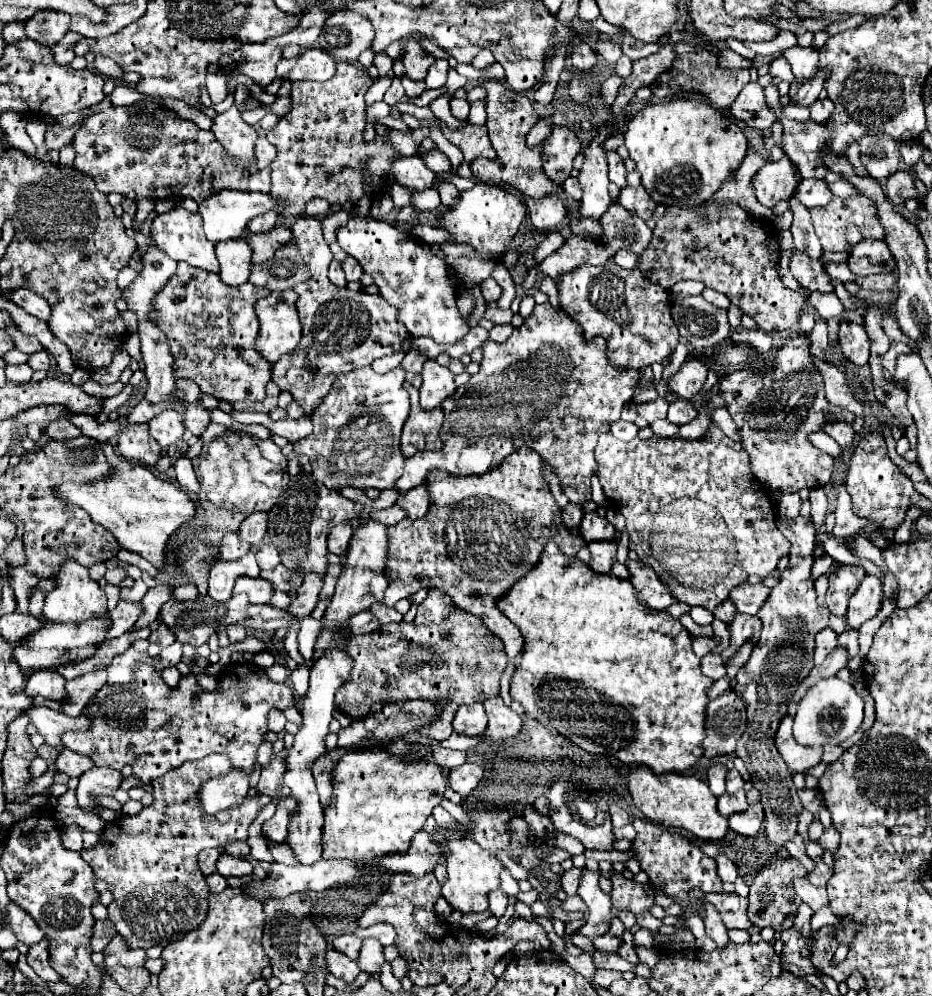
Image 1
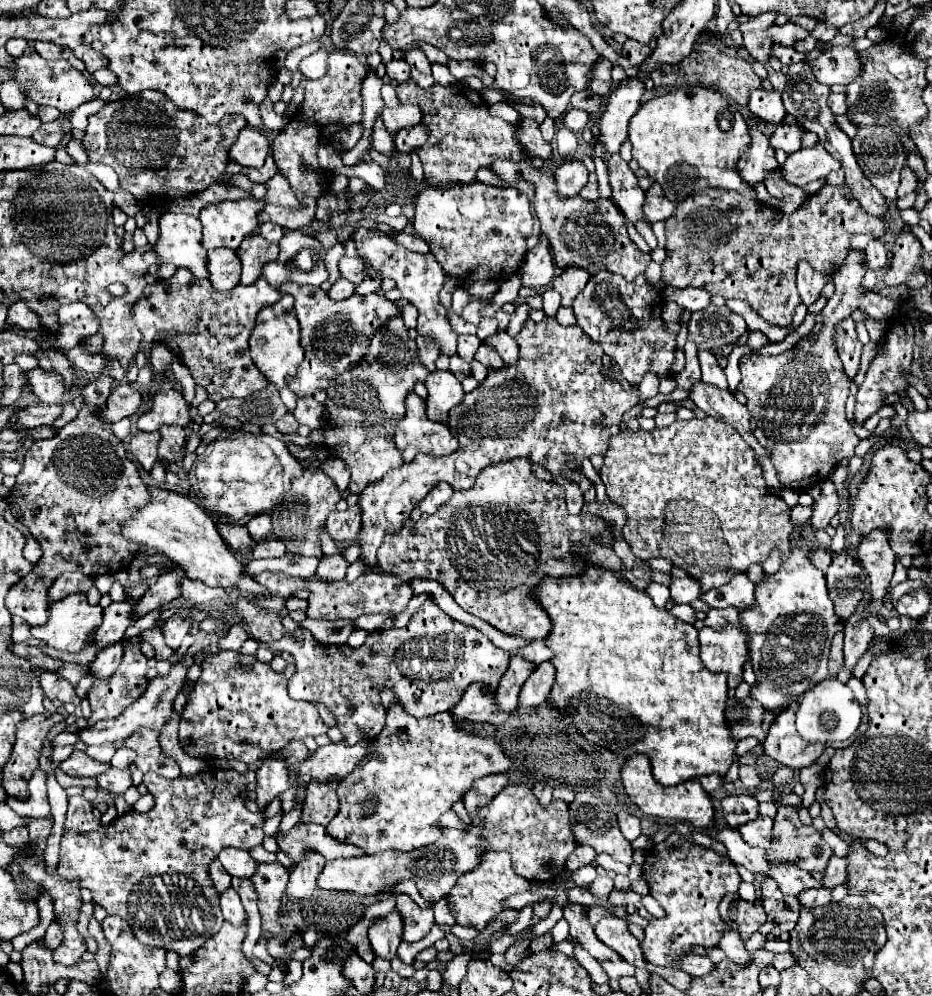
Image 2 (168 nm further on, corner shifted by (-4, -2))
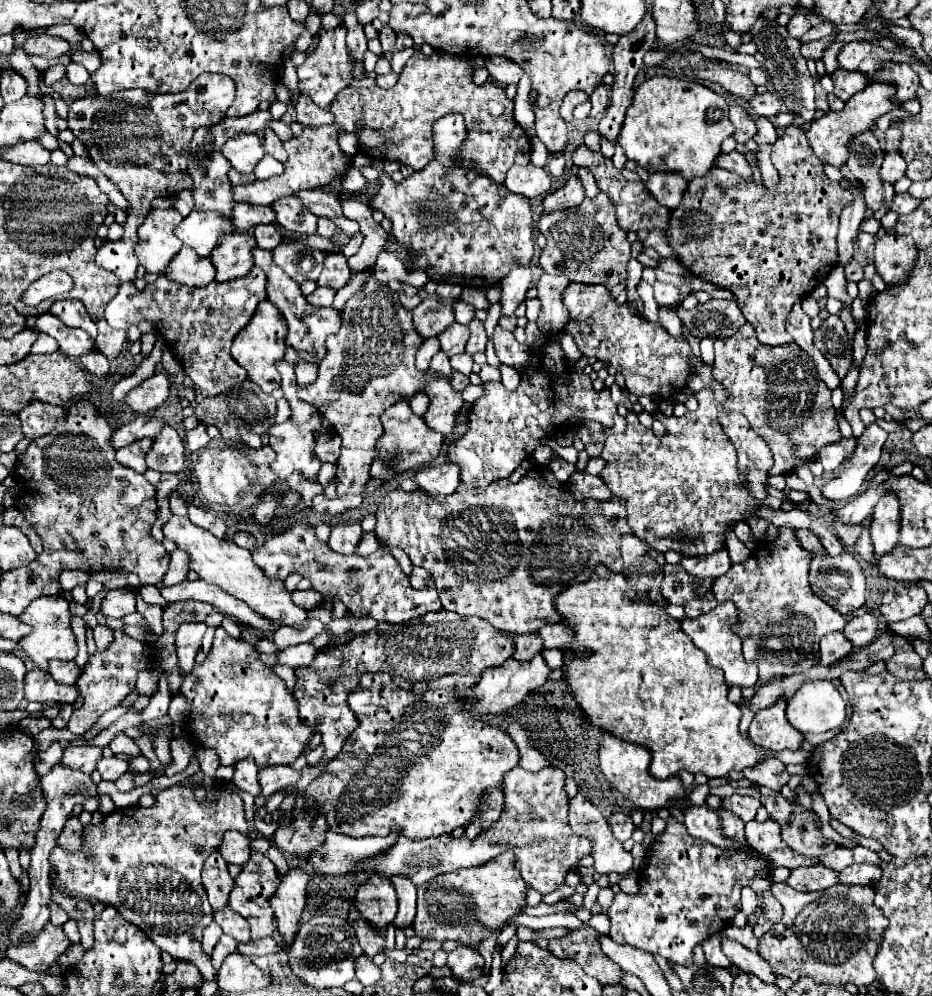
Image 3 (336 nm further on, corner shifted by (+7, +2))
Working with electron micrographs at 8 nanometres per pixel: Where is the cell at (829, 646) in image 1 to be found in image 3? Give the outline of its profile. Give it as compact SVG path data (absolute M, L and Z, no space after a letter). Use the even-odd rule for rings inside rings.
M831 632L831 634L823 636L819 642L819 654L821 654L819 664L823 664L823 666L837 664L845 656L849 656L851 650L853 650L851 642L847 642L847 638L843 638L841 632Z

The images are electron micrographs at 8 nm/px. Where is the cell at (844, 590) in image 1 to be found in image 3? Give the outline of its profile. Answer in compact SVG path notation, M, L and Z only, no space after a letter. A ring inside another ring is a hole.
M841 552L839 556L817 556L811 560L811 570L809 570L811 578L839 578L841 584L837 586L811 586L813 592L827 604L833 606L833 610L837 610L839 614L849 616L853 610L861 608L865 604L865 574L861 564L857 562L857 558L851 552Z

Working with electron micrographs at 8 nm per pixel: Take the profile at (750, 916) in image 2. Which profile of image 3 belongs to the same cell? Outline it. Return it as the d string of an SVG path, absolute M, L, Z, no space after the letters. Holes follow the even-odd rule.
M747 924L745 928L729 928L727 930L727 936L729 938L735 938L737 942L741 942L743 946L747 946L749 950L755 950L757 948L757 938L753 934L753 928Z

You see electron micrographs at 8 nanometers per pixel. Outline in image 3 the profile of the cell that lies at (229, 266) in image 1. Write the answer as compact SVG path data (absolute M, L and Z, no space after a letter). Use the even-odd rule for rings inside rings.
M185 246L177 256L175 262L171 262L171 270L167 274L171 280L187 284L187 286L207 286L215 280L215 266L211 258L203 258L195 254L189 246Z

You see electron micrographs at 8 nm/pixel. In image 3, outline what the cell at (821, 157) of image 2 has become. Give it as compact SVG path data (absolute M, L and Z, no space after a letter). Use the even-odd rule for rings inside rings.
M873 82L867 88L863 88L859 94L855 94L855 98L845 102L845 108L841 112L829 112L819 120L811 122L811 128L807 130L807 140L809 140L809 148L815 152L815 156L823 162L823 164L833 164L833 166L841 166L847 160L847 140L853 138L859 132L867 132L873 128L873 122L899 108L899 102L893 102L891 96L895 94L895 86L883 86L883 82Z

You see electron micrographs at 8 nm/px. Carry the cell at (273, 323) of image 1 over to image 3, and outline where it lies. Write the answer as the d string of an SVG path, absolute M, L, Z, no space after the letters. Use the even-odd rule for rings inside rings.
M271 300L259 302L251 322L235 336L231 346L231 356L237 360L239 366L247 370L247 378L253 380L263 392L273 392L279 388L279 372L275 364L285 356L285 336L287 336L287 322L281 312L273 306Z

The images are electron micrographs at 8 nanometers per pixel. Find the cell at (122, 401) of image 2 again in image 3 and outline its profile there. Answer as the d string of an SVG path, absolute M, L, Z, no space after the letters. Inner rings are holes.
M165 372L153 374L151 378L137 384L133 390L127 392L125 404L133 412L149 412L159 408L169 396L169 376Z

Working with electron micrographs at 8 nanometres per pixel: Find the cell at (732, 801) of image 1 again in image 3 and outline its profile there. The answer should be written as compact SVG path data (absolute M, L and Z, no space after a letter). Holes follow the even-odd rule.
M733 794L729 798L723 798L723 806L721 808L733 812L743 822L749 822L749 820L755 818L755 812L757 812L759 806L761 806L761 800L755 798L755 796L739 796L739 794Z

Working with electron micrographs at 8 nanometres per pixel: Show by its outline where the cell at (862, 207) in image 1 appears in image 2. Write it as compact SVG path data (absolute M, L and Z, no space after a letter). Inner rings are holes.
M824 184L790 216L780 212L778 208L762 204L760 200L746 198L736 190L706 190L702 200L692 196L692 206L688 210L684 206L666 220L668 258L662 264L662 278L668 286L674 288L694 286L710 294L720 294L724 298L740 298L748 302L766 322L776 326L790 326L794 310L800 304L800 296L796 290L798 264L806 260L816 272L826 276L834 274L834 270L842 266L846 254L850 252L850 238L854 234L874 234L874 238L882 238L884 224L880 222L880 218L866 214L866 210L858 206L858 200L850 194L850 190L846 190L844 184Z

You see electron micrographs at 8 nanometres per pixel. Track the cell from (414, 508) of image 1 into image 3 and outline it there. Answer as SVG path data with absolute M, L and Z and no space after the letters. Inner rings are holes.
M425 466L415 472L413 480L419 486L419 490L423 490L427 496L447 496L453 494L459 486L459 466Z

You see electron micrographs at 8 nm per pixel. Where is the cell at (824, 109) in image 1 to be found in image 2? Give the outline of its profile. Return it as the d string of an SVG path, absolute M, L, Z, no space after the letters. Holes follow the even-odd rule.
M830 94L830 98L828 98L828 104L830 104L830 108L832 108L832 112L836 114L836 116L840 116L840 114L846 114L846 94Z

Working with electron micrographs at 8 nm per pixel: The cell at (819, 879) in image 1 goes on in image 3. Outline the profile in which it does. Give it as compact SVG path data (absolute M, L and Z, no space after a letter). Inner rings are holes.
M837 848L831 854L823 856L821 864L827 866L827 868L831 868L831 870L835 870L835 872L839 872L839 870L843 870L843 868L847 868L847 866L853 864L853 854L847 848Z

